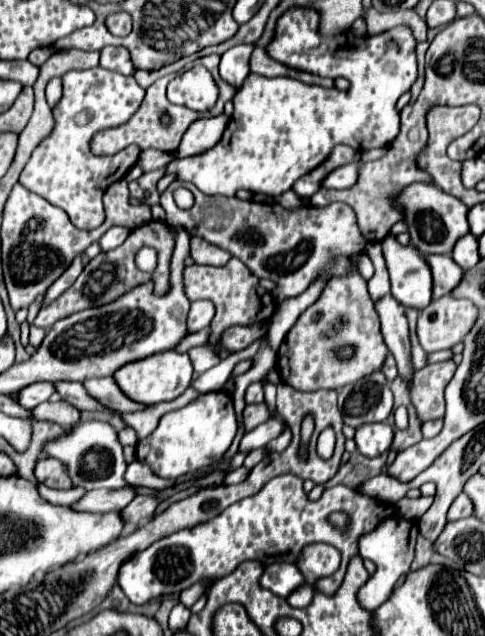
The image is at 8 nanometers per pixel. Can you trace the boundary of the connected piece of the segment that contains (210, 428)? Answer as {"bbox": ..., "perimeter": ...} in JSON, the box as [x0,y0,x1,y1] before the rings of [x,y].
{"bbox":[137,390,237,480],"perimeter":[[[225,390],[207,392],[189,402],[187,406],[167,412],[155,432],[149,438],[137,442],[137,460],[151,466],[151,470],[165,478],[177,480],[189,472],[197,472],[207,464],[213,464],[227,452],[237,434],[237,418],[233,410],[233,398]]]}

